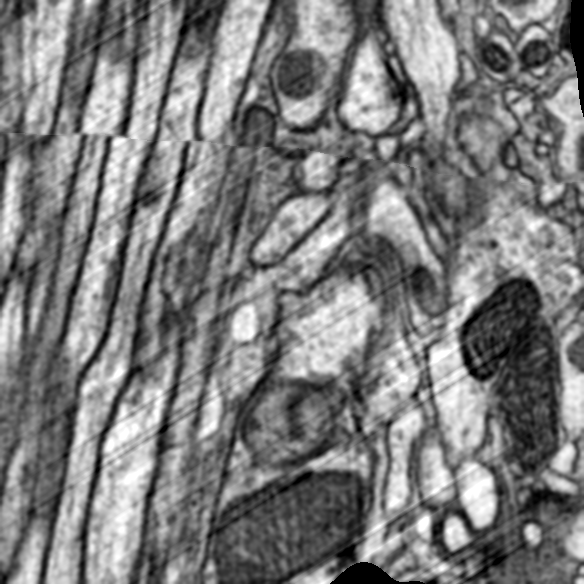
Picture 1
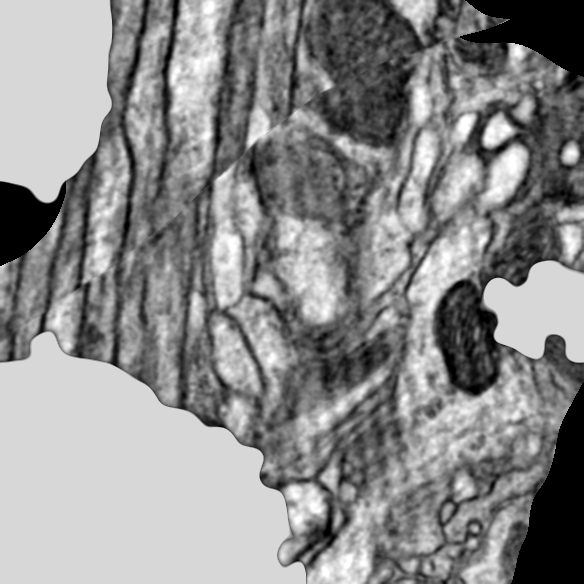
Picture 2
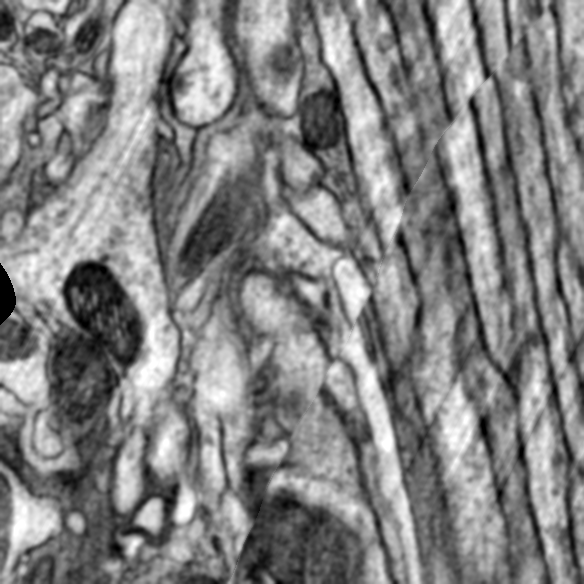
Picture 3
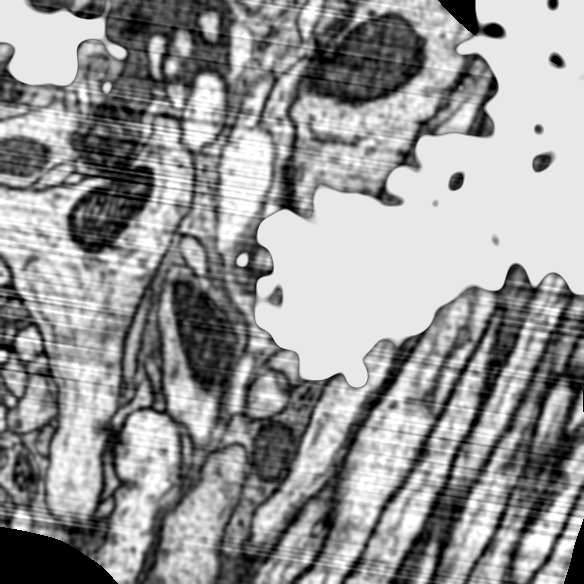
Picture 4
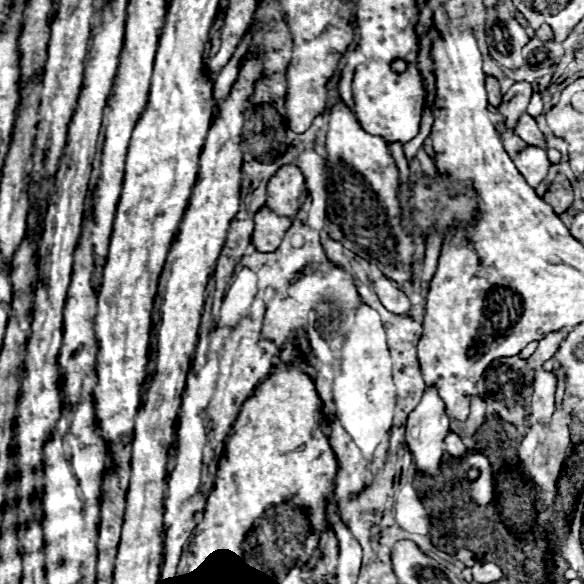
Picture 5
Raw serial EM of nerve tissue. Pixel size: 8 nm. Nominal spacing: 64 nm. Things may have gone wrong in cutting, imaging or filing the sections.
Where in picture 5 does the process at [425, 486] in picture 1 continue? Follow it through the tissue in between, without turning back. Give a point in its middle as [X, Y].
[428, 426]

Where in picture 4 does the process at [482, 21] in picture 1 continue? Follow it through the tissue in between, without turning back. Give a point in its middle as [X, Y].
[20, 522]

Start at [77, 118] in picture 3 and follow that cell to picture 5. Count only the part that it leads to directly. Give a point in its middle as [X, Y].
[514, 103]

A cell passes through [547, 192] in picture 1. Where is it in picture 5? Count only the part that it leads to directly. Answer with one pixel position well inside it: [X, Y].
[532, 163]

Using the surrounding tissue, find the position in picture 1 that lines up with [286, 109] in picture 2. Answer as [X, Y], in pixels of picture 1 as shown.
[227, 447]

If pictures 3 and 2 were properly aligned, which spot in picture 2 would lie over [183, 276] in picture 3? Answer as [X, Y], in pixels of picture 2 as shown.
[382, 346]

